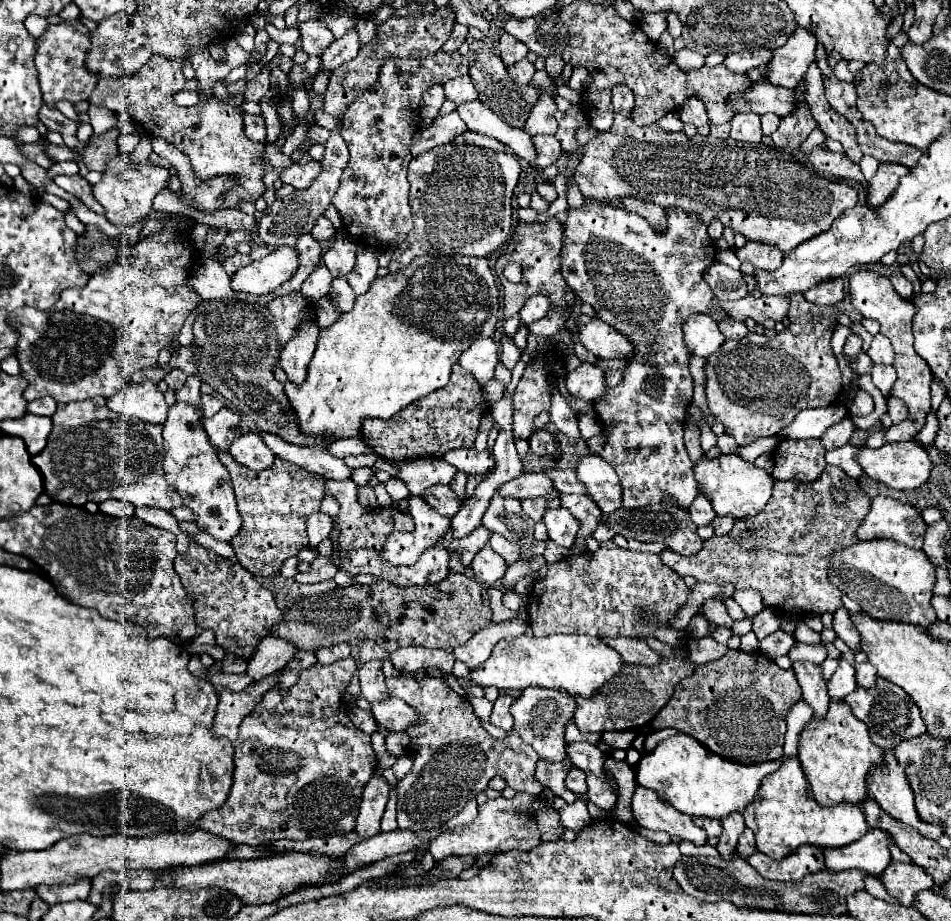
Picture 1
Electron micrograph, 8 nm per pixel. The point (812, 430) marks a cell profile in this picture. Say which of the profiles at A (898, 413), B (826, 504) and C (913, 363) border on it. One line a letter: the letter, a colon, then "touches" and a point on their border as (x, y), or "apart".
A: apart
B: apart
C: apart

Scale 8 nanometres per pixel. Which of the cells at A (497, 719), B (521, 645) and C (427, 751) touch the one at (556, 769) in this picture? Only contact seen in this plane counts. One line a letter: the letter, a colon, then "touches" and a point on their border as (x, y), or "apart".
A: apart
B: apart
C: touches (537, 777)

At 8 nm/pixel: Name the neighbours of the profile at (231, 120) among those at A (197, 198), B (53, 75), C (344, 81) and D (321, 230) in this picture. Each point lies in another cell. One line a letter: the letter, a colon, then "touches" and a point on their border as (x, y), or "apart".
A: touches (193, 169)
B: touches (93, 89)
C: apart
D: apart

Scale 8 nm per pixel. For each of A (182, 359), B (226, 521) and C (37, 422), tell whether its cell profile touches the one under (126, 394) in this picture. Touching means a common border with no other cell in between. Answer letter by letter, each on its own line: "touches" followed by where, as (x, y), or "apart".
A: apart
B: touches (166, 416)
C: apart

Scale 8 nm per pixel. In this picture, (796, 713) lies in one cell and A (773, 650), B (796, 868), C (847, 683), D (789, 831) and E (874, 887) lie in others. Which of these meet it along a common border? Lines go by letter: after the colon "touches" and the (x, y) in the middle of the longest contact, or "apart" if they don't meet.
A: apart
B: apart
C: apart
D: touches (764, 778)
E: apart

